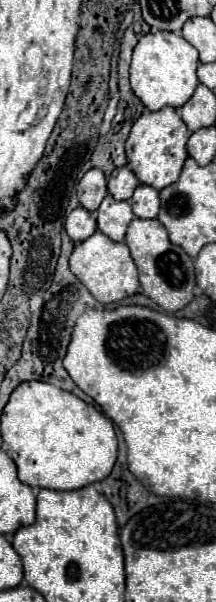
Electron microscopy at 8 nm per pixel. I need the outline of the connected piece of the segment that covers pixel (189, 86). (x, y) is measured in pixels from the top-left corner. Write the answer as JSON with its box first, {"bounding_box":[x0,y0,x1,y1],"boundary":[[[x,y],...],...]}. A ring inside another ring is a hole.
{"bounding_box":[130,30,198,110],"boundary":[[[166,30],[148,32],[138,40],[134,48],[130,62],[130,84],[134,94],[148,110],[160,110],[164,106],[180,108],[180,104],[186,104],[190,100],[192,92],[198,86],[196,66],[198,50],[188,44],[180,34]]]}

